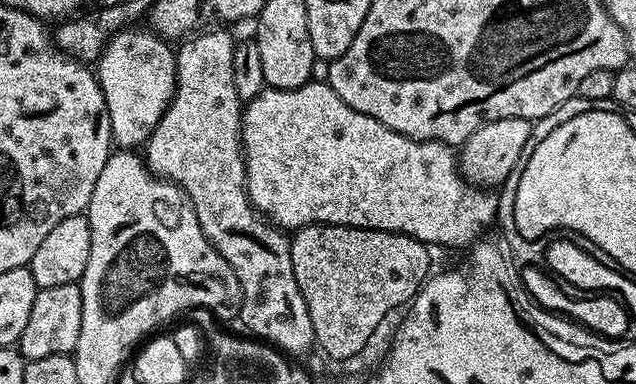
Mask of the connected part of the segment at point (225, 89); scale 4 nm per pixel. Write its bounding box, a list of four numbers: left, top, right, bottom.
[145,27,315,354]

